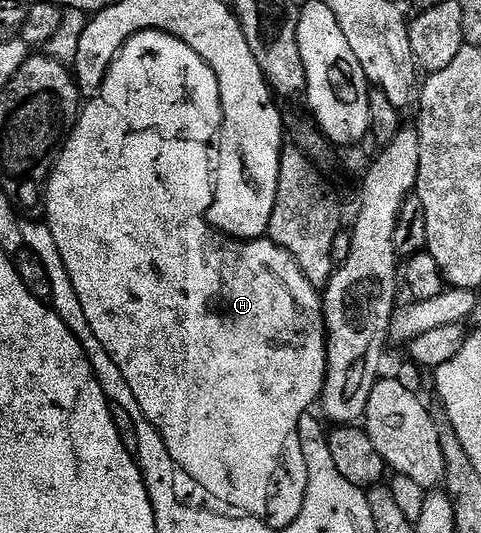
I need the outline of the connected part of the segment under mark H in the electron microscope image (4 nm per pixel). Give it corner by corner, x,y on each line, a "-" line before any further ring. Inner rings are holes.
165,28
139,30
127,38
111,62
100,98
90,99
82,107
77,124
45,186
44,219
55,238
55,246
59,246
71,286
75,286
79,306
83,306
83,314
87,314
87,322
91,322
95,338
103,342
107,354
111,354
123,378
127,378
127,386
131,386
131,394
135,394
139,410
143,410
147,422
159,430
174,465
180,471
182,468
199,487
206,488
219,502
238,504
251,512
262,512
267,495
266,483
270,481
277,455
282,451
282,444
285,444
285,436
289,431
297,430
299,418
306,416
312,409
309,407
320,401
325,385
327,346
322,293
305,277
303,270
299,270
295,258
291,258
291,254
287,254
287,250
273,240
234,240
209,225
205,216
205,204
209,204
209,172
205,172
205,152
201,152
197,144
165,144
165,140
161,140
161,144
145,144
140,134
127,130
127,122
123,122
123,117
119,115
121,112
133,112
133,116
141,116
141,112
145,112
145,120
149,120
149,124
157,124
157,132
165,132
165,136
201,136
201,140
209,140
209,144
221,136
221,145
225,145
225,92
221,88
217,68
213,68
213,64
209,64
209,60
205,60
193,44
188,44
185,36
178,38
176,34
167,34
-
113,100
137,100
137,112
133,112
129,104
113,104

